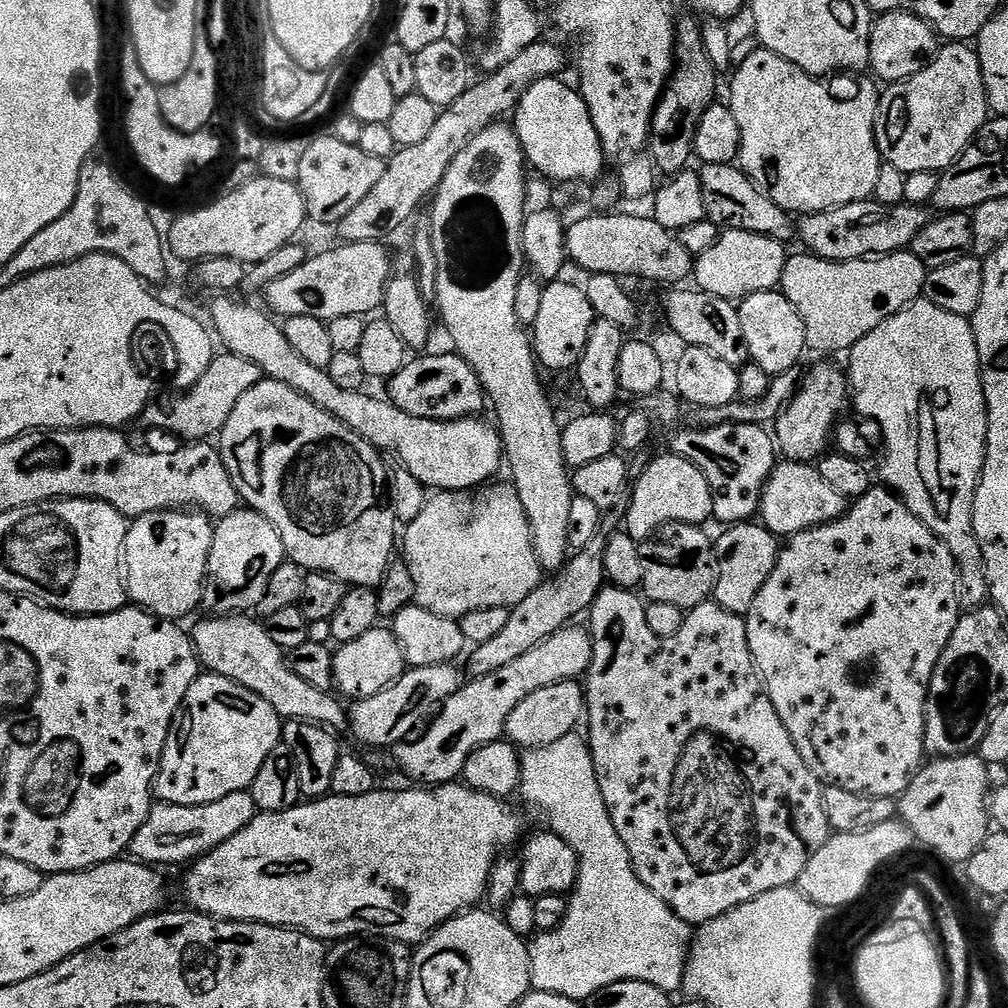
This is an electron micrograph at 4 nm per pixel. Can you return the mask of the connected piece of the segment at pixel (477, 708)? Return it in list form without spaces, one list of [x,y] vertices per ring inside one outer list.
[[[569,626],[550,634],[550,638],[546,638],[546,642],[542,642],[538,646],[534,646],[534,650],[522,654],[522,658],[502,666],[502,670],[494,670],[494,674],[469,679],[469,684],[468,681],[461,683],[459,690],[440,707],[434,719],[419,735],[405,740],[403,744],[396,745],[394,749],[396,764],[412,779],[409,781],[419,782],[424,786],[453,783],[463,773],[466,758],[470,758],[470,754],[474,754],[474,750],[504,736],[506,722],[510,718],[510,714],[517,708],[518,702],[522,702],[522,698],[534,694],[534,690],[542,690],[542,686],[554,686],[563,680],[583,677],[587,673],[588,667],[592,665],[592,638],[587,627],[576,627]]]

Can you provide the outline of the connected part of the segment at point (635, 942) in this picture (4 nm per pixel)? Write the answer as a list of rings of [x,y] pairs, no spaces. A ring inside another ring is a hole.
[[[574,731],[566,734],[566,738],[558,738],[558,742],[529,747],[520,758],[518,792],[548,819],[550,831],[566,841],[580,859],[580,877],[571,893],[566,918],[554,930],[533,935],[528,944],[532,988],[581,1002],[598,990],[623,980],[650,982],[650,986],[658,986],[658,990],[663,992],[679,993],[684,986],[684,971],[694,939],[693,929],[685,920],[678,918],[678,914],[674,914],[658,894],[646,890],[642,878],[638,878],[630,862],[630,854],[626,846],[622,846],[622,838],[618,838],[614,822],[610,822],[587,739],[579,731]]]

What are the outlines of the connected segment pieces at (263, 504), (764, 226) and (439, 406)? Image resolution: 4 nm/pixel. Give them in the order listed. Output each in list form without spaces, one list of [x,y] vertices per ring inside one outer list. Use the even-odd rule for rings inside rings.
[[[263,379],[242,398],[238,398],[238,406],[234,406],[234,414],[226,422],[226,426],[218,433],[218,451],[224,460],[226,470],[232,476],[237,494],[241,501],[251,511],[265,516],[280,532],[284,543],[284,555],[291,563],[312,574],[327,574],[335,576],[337,580],[348,586],[357,588],[375,589],[384,581],[388,567],[394,560],[392,551],[398,548],[398,521],[391,507],[386,503],[386,485],[390,480],[390,472],[384,469],[385,457],[368,440],[363,440],[350,426],[346,426],[338,418],[334,418],[326,410],[322,410],[314,402],[307,400],[300,392],[295,392],[290,386],[286,386],[277,380]]]
[[[735,163],[705,164],[702,168],[704,181],[704,201],[708,211],[707,219],[721,229],[753,232],[754,235],[768,236],[770,239],[788,242],[794,236],[794,220],[783,208],[779,208],[766,193]]]
[[[459,354],[451,355],[420,356],[417,360],[409,359],[404,367],[398,370],[398,374],[391,377],[392,393],[390,393],[390,399],[392,403],[406,414],[414,414],[418,418],[430,418],[431,420],[459,420],[480,414],[484,404],[486,405],[484,386],[475,370]]]

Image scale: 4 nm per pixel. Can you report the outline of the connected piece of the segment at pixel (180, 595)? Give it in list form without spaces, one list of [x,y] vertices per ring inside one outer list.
[[[169,510],[167,512],[151,512],[145,516],[137,516],[128,525],[126,542],[124,543],[123,567],[126,569],[126,592],[133,605],[139,606],[152,613],[153,616],[160,617],[161,620],[171,620],[173,622],[183,621],[183,616],[188,616],[197,607],[201,607],[204,599],[204,579],[208,577],[208,559],[210,558],[210,546],[212,545],[212,533],[214,524],[207,515],[195,514],[188,510]]]

